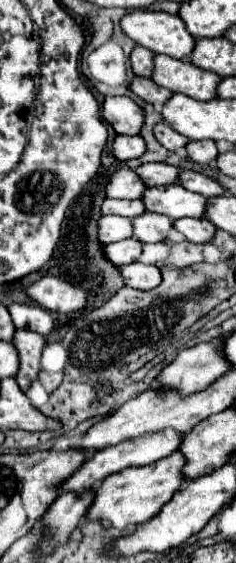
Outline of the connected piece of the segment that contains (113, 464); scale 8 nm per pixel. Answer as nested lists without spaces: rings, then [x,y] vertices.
[[[162,431],[162,435],[146,435],[146,439],[128,439],[126,443],[118,443],[118,447],[104,447],[102,451],[96,451],[70,479],[66,479],[62,489],[82,493],[86,489],[92,489],[94,485],[98,485],[110,473],[118,473],[126,467],[150,465],[162,457],[172,455],[182,445],[182,439],[184,439],[184,435],[174,435],[174,431]]]

